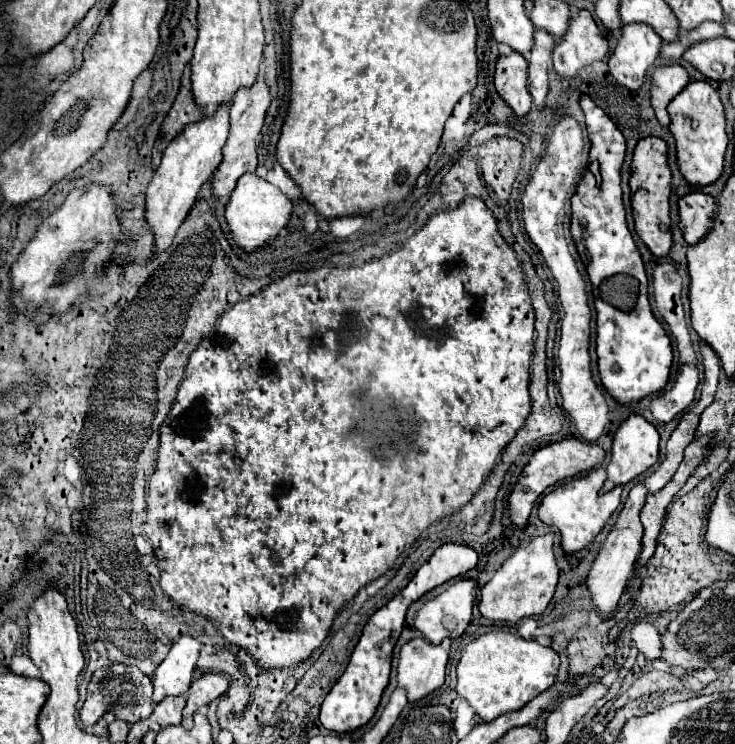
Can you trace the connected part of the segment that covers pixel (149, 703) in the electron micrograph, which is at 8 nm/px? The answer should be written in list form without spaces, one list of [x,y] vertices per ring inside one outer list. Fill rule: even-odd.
[[[114,664],[110,668],[96,670],[92,674],[92,680],[88,684],[88,698],[80,710],[80,720],[84,726],[96,724],[96,720],[104,712],[114,712],[116,718],[126,720],[130,724],[144,720],[152,714],[154,710],[154,700],[152,700],[152,680],[124,680],[124,664]]]

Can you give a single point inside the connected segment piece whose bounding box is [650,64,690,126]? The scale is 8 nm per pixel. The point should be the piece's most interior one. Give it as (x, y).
(667, 81)

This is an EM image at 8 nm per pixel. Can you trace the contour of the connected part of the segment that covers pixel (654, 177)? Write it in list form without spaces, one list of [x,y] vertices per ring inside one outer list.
[[[644,138],[638,142],[634,150],[634,160],[632,160],[630,188],[632,188],[632,210],[634,210],[638,236],[642,238],[642,242],[648,246],[648,250],[654,256],[658,258],[668,256],[672,248],[672,230],[670,230],[672,172],[668,166],[668,146],[662,138]]]

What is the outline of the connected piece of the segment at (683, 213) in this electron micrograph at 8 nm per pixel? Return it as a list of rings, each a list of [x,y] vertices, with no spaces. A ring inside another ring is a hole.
[[[692,192],[680,198],[678,202],[680,210],[680,228],[684,232],[684,240],[688,244],[698,244],[706,232],[710,232],[710,226],[714,222],[718,204],[712,196],[702,192]]]

